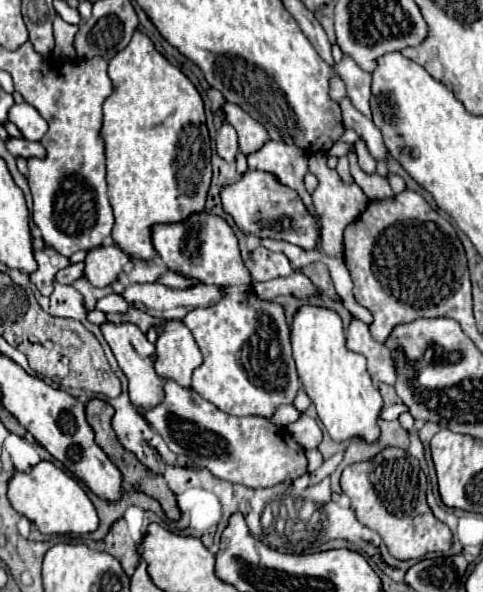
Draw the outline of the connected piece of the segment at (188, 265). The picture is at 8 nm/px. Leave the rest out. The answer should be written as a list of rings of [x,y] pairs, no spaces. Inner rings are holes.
[[[202,210],[202,212],[194,212],[192,216],[188,216],[188,220],[182,220],[176,224],[152,226],[150,238],[152,238],[152,246],[156,248],[156,254],[162,258],[168,270],[178,272],[186,278],[194,278],[200,284],[218,286],[222,290],[220,302],[208,308],[196,308],[182,318],[184,326],[192,332],[204,356],[204,364],[200,364],[200,368],[192,372],[192,388],[202,398],[206,398],[208,402],[216,404],[222,412],[232,414],[232,416],[252,416],[254,414],[254,416],[270,418],[280,404],[292,404],[292,400],[298,394],[300,380],[298,380],[292,350],[290,350],[290,326],[286,324],[284,308],[278,302],[260,300],[252,292],[252,276],[242,262],[238,238],[232,226],[224,218],[208,210]]]

